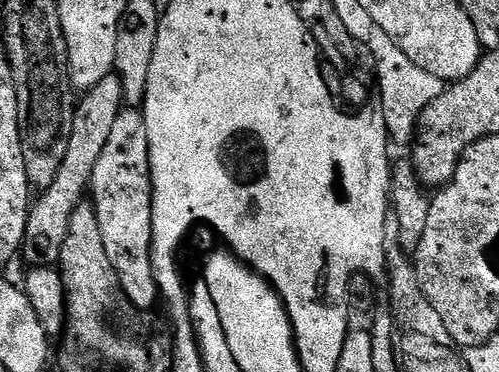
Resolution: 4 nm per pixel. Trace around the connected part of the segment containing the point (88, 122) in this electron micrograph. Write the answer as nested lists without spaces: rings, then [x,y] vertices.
[[[111,73],[102,81],[96,81],[87,91],[81,92],[72,117],[72,133],[68,137],[68,149],[64,153],[64,161],[60,165],[60,173],[52,185],[41,188],[42,195],[33,200],[26,222],[26,235],[22,238],[21,258],[30,262],[31,268],[54,267],[60,261],[60,253],[64,253],[64,240],[68,237],[68,225],[72,222],[72,213],[87,198],[92,173],[96,169],[96,161],[100,161],[108,136],[112,133],[116,117],[124,109],[124,85],[120,85],[117,73]]]

